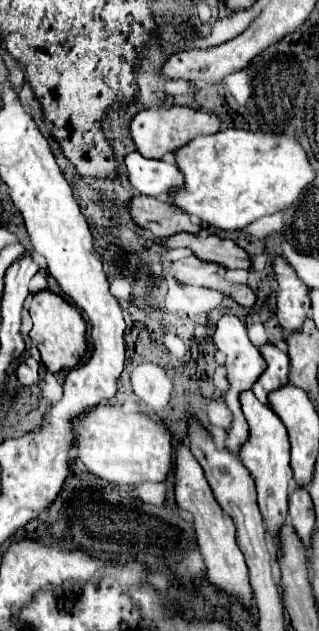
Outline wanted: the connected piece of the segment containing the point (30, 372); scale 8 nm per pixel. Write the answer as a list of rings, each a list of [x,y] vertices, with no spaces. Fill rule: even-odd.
[[[28,357],[28,359],[18,367],[18,379],[20,379],[20,383],[26,385],[26,387],[36,385],[36,383],[40,381],[40,373],[38,373],[38,369],[40,369],[40,363],[38,363],[36,359]]]

